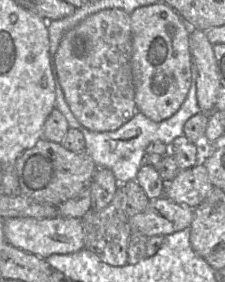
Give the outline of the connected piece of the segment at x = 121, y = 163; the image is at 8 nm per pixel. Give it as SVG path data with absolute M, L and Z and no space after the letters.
M192 63L191 86L186 99L179 110L170 118L161 122L154 122L141 112L136 112L132 119L122 125L119 129L111 132L94 132L83 127L75 118L67 105L60 82L55 87L55 108L66 118L70 128L78 129L85 138L85 152L91 156L98 168L107 168L114 174L118 183L123 184L136 180L139 168L144 163L144 154L148 145L154 141L160 141L167 146L179 136L184 135L184 125L192 116L201 112L197 100L197 68Z

